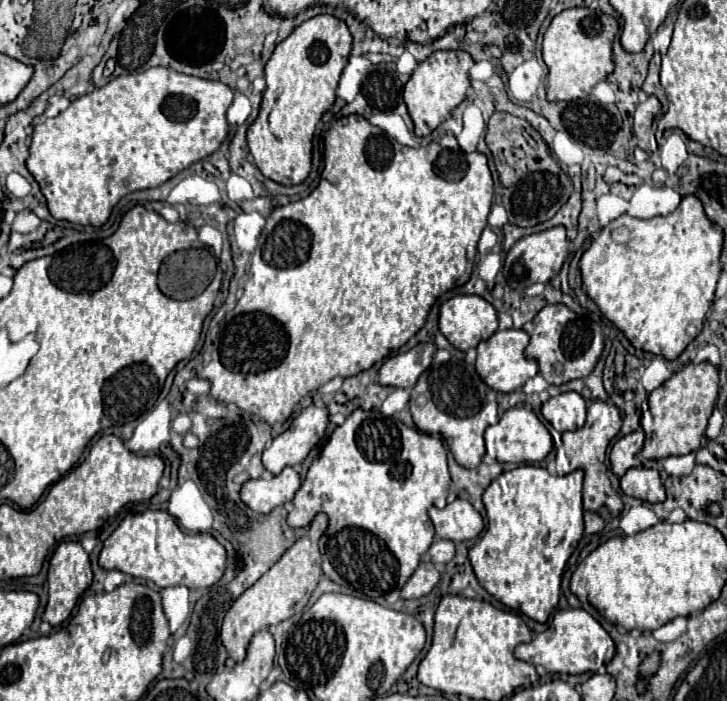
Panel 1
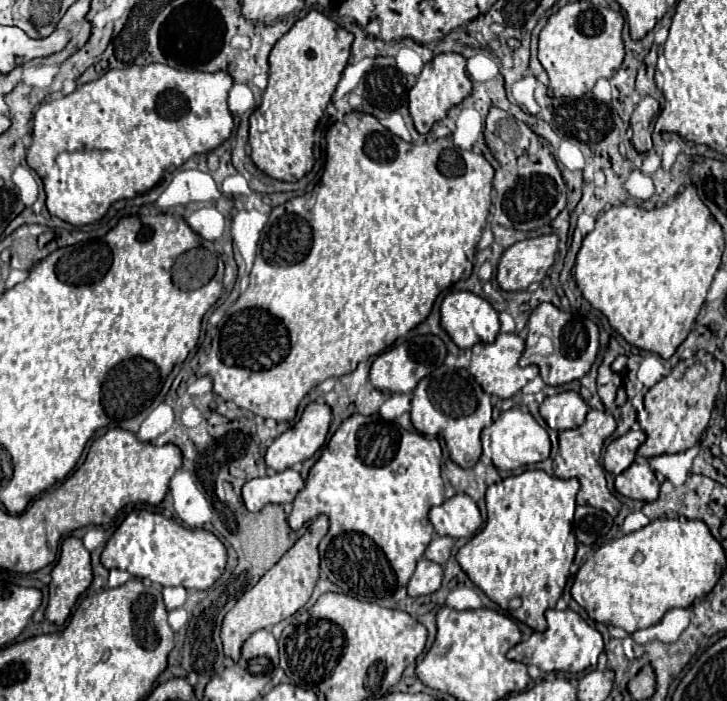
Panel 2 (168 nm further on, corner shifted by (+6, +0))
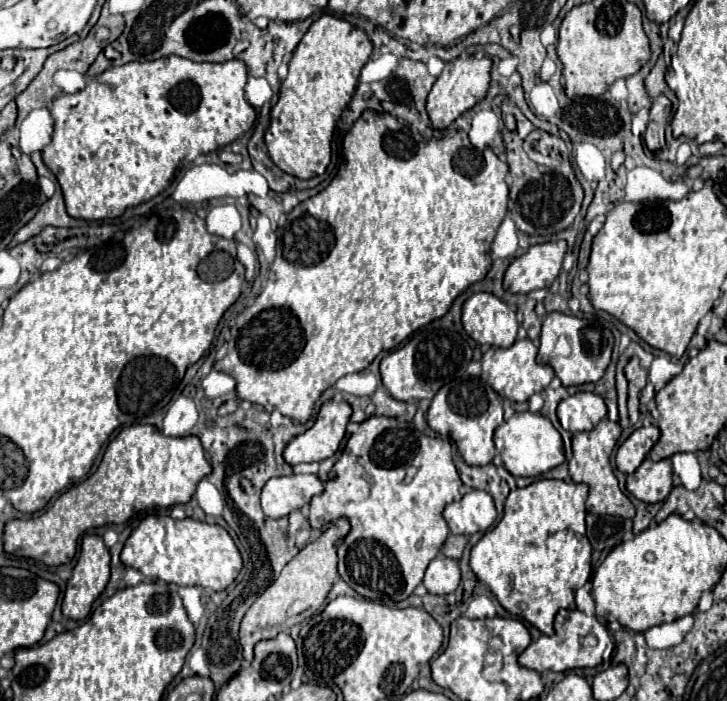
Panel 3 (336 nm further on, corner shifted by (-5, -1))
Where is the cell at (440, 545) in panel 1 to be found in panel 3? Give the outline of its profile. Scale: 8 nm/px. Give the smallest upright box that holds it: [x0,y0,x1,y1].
[442,535,468,561]

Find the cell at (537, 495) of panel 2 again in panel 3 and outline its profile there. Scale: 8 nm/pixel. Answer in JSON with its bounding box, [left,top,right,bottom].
[470,479,592,635]

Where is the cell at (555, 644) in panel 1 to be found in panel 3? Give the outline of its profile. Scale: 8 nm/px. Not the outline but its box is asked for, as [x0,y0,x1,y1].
[518,609,614,671]

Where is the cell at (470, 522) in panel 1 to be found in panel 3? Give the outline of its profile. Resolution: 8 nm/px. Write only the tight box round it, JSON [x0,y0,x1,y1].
[444,491,496,535]

